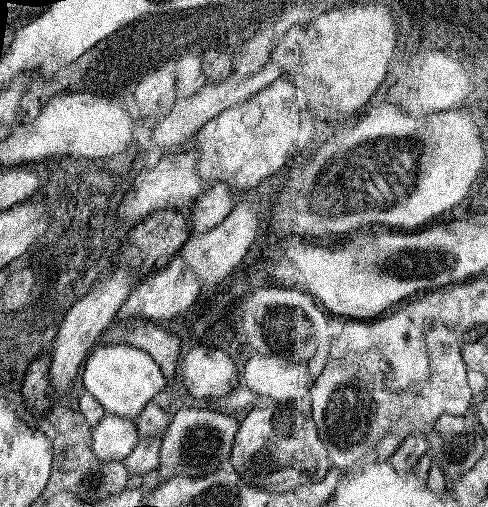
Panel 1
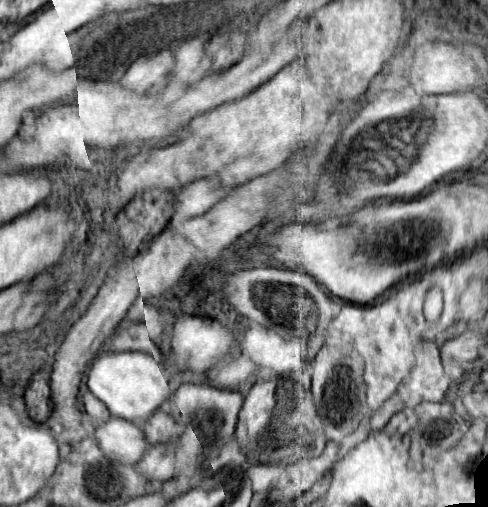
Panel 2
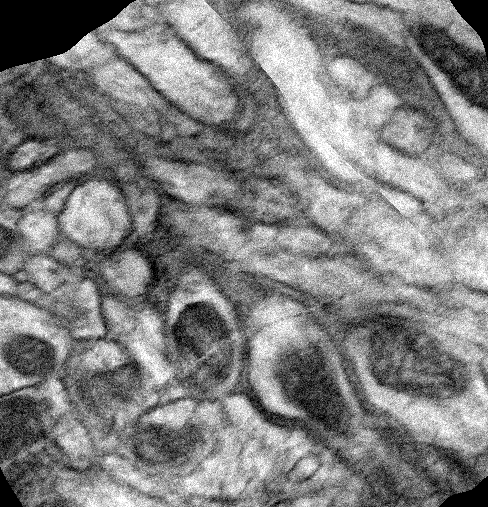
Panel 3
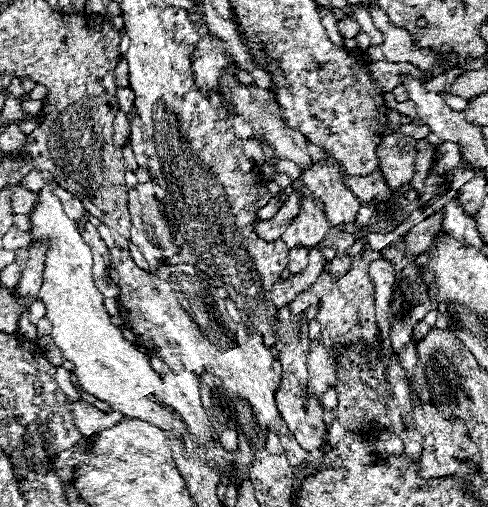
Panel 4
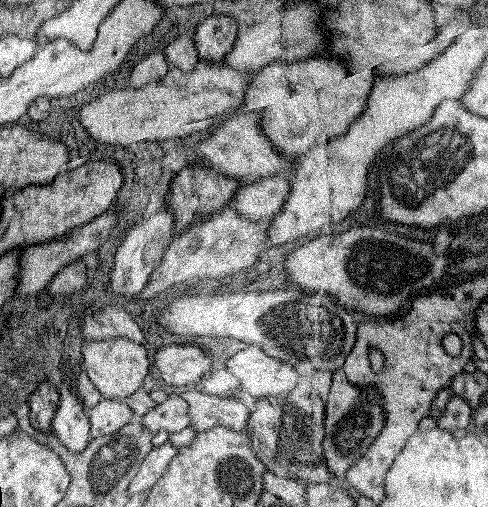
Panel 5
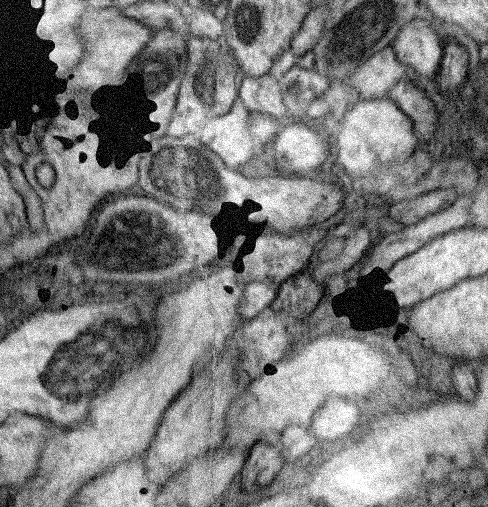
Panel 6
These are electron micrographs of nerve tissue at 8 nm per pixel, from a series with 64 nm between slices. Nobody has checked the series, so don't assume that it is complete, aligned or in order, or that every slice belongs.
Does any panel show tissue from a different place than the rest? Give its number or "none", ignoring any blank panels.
4

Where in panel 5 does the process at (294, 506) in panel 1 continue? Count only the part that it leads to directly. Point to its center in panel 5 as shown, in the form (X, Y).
(328, 501)

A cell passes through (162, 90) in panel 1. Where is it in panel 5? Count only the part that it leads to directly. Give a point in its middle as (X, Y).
(153, 69)

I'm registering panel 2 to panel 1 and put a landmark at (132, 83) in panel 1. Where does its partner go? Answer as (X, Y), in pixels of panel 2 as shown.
(118, 71)

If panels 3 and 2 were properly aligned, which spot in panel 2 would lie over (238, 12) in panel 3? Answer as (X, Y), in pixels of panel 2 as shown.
(43, 149)

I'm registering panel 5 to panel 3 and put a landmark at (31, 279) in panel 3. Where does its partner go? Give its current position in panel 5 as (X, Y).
(163, 434)

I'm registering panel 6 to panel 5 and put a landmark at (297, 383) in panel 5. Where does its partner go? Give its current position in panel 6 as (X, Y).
(197, 126)

